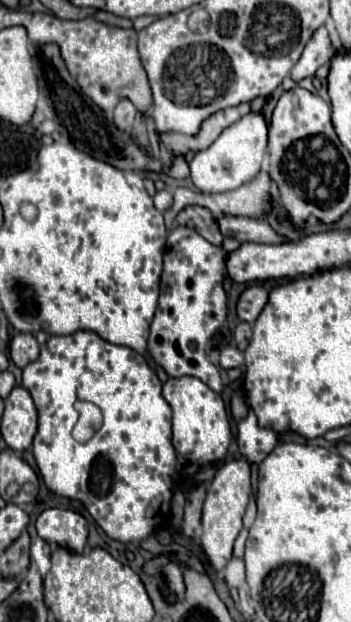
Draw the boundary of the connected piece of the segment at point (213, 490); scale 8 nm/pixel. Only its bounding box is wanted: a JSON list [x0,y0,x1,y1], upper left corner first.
[201,459,251,571]

